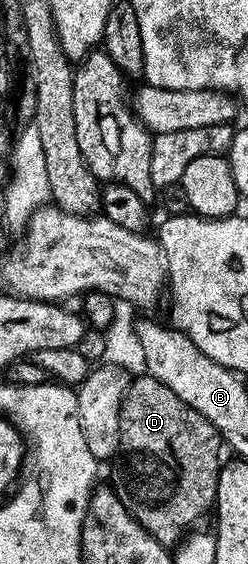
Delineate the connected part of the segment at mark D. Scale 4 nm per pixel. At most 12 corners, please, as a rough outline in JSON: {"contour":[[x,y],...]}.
{"contour":[[155,377],[120,411],[116,500],[174,547],[213,510],[218,428]]}

